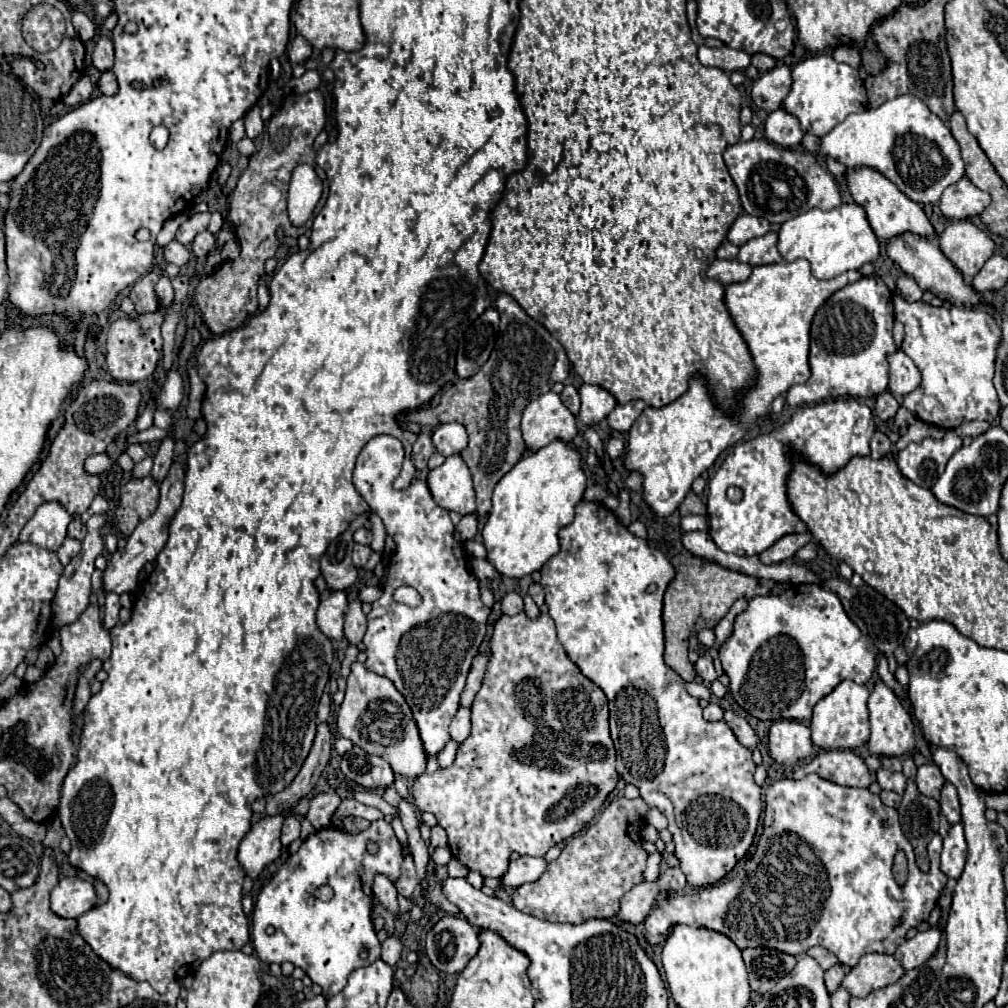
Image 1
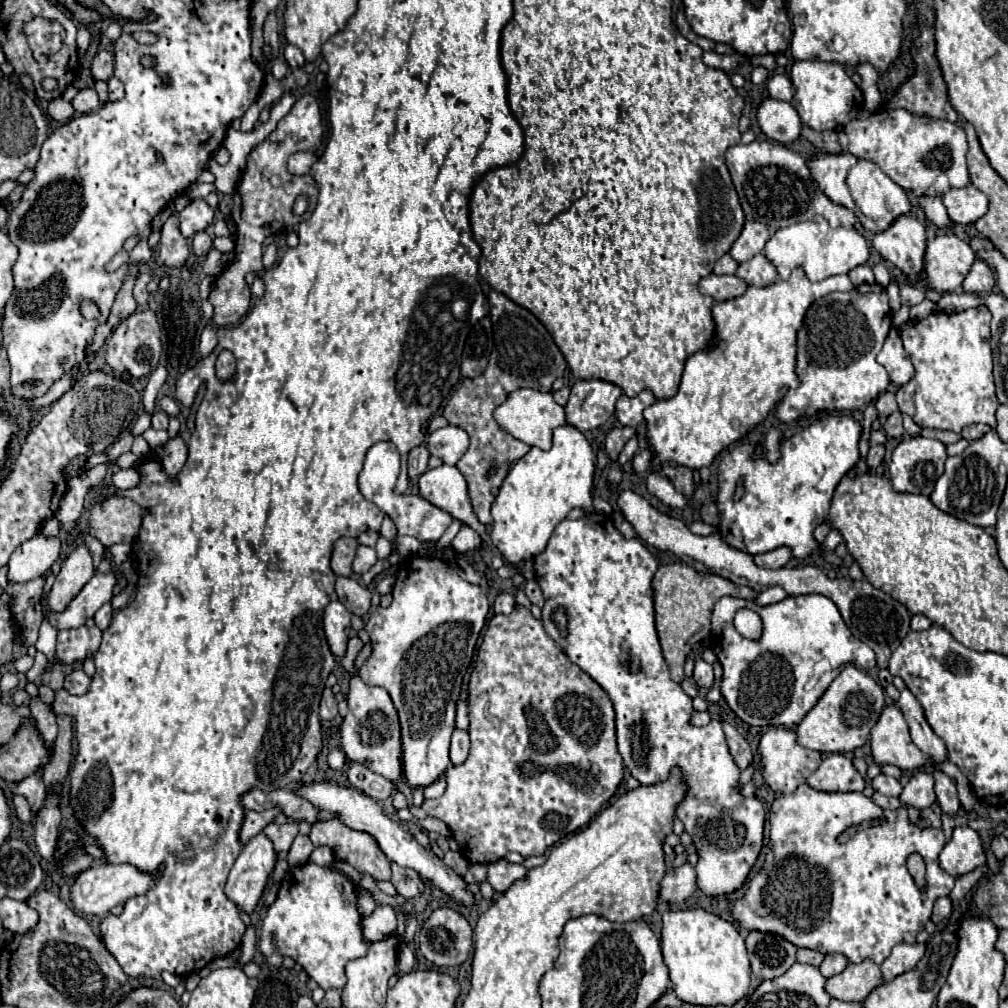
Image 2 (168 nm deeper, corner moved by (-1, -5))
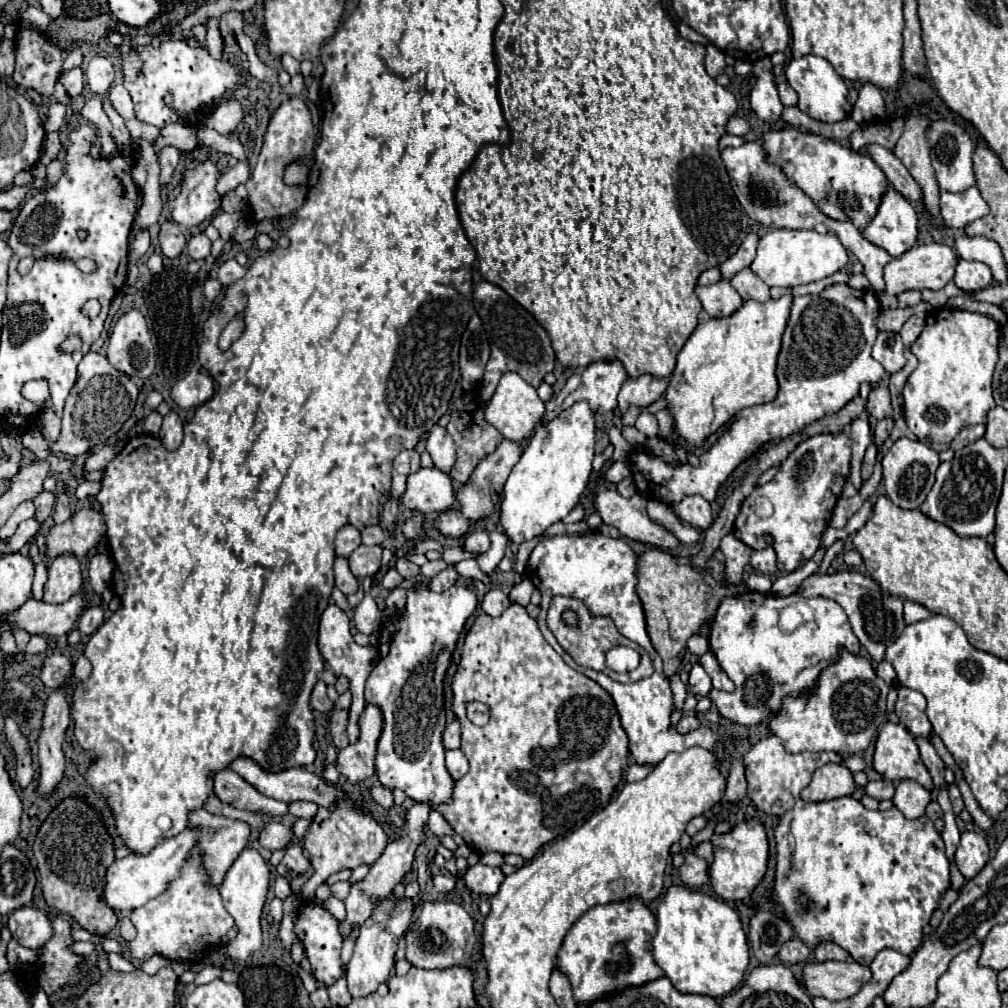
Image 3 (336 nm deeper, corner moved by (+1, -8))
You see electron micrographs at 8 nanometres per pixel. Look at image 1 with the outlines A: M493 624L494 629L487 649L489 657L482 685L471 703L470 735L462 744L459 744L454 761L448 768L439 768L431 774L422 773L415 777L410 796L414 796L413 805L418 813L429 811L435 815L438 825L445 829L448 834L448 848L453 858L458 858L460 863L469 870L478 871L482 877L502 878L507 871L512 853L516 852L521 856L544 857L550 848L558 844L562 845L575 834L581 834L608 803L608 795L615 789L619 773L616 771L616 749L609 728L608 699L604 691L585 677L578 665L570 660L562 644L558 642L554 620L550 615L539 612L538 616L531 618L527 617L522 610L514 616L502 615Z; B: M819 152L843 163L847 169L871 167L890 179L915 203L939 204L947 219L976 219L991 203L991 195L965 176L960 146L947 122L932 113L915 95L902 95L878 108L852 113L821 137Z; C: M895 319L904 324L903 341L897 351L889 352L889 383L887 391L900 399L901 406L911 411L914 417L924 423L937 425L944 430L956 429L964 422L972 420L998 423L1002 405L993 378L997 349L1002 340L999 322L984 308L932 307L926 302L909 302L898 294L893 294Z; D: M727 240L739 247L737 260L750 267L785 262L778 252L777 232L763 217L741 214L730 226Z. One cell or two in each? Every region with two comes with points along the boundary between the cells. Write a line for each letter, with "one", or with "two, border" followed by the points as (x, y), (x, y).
A: one
B: two, border (964, 176), (950, 184), (941, 193), (938, 202)
C: two, border (899, 343), (901, 350), (913, 362), (920, 374), (919, 383), (900, 399)
D: two, border (771, 229), (761, 236), (748, 240), (739, 248)

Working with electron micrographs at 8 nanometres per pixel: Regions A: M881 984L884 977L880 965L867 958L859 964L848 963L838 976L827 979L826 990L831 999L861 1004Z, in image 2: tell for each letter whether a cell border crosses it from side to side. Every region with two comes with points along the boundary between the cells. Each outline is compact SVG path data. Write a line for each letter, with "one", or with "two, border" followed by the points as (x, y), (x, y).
A: one

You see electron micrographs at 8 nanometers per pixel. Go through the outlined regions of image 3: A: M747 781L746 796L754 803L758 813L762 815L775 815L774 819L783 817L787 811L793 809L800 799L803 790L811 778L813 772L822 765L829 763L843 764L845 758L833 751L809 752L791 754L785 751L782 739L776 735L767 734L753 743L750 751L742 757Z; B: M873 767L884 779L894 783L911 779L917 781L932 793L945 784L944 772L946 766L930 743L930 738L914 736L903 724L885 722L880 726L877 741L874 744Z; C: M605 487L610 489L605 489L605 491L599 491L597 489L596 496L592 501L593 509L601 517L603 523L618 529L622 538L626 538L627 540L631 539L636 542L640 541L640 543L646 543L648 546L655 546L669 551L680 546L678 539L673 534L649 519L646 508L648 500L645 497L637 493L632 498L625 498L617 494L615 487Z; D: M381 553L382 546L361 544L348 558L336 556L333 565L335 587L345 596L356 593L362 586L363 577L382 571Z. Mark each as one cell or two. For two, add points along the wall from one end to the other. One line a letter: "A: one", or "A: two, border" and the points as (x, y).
A: one
B: two, border (914, 736), (913, 740), (916, 743), (917, 753), (930, 775), (935, 790)
C: one
D: two, border (348, 558), (349, 569), (361, 581)

